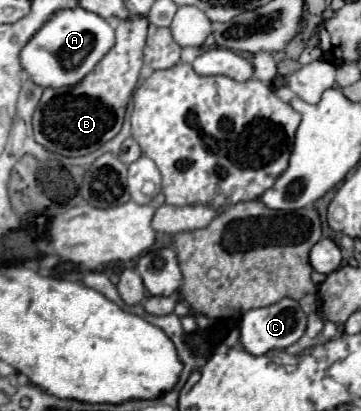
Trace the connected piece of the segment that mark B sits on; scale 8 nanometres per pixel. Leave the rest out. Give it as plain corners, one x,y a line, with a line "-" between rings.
133,16
133,20
121,20
115,32
115,46
81,82
75,86
45,88
33,114
33,134
37,144
51,154
77,158
95,152
119,134
129,98
137,86
139,70
143,66
147,26
147,18
141,16

